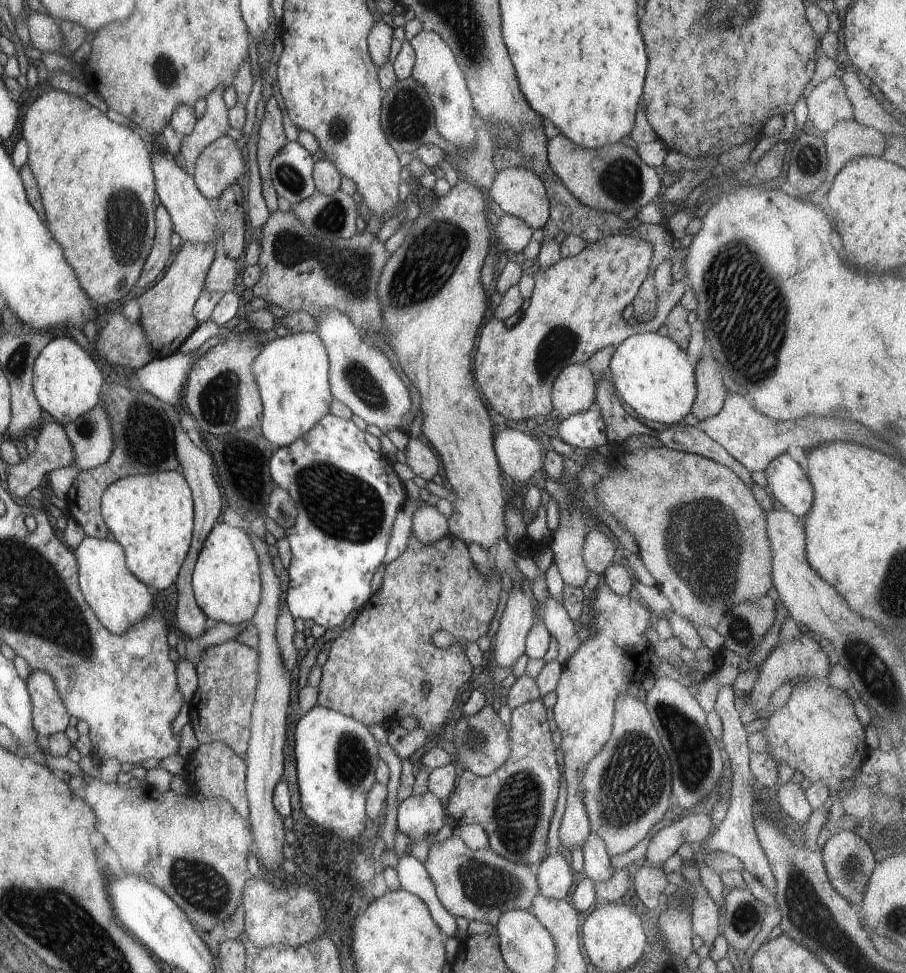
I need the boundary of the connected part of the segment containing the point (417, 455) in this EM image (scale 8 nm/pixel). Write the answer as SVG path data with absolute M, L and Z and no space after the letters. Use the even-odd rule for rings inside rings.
M408 437L404 455L406 465L415 476L426 481L435 476L437 468L439 468L439 460L429 446L425 446L418 439Z

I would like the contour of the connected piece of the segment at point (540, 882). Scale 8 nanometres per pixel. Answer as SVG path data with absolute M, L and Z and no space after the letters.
M552 852L537 863L533 870L538 894L547 898L562 899L573 884L573 869L569 860L560 853Z

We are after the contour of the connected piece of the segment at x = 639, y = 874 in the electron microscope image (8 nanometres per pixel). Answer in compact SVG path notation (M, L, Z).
M647 863L636 869L633 878L636 897L641 900L645 908L648 908L649 912L657 913L661 910L659 896L661 896L661 892L667 883L665 875L662 870L650 868Z

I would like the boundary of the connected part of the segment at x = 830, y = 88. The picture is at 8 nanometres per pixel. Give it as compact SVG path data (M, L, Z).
M835 75L817 84L807 96L804 118L826 133L837 121L853 120L852 104L844 91L842 80Z

